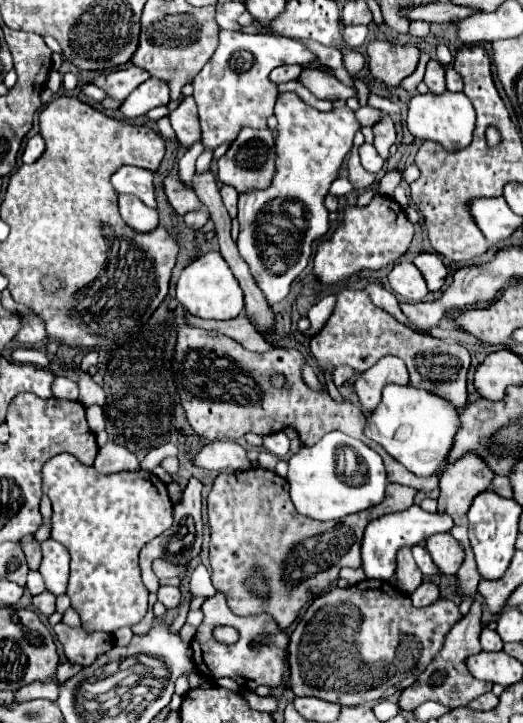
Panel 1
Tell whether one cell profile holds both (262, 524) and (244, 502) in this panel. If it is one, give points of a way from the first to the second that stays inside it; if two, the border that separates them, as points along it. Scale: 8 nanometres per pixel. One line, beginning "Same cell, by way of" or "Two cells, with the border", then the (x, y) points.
Same cell, by way of (251, 517)

